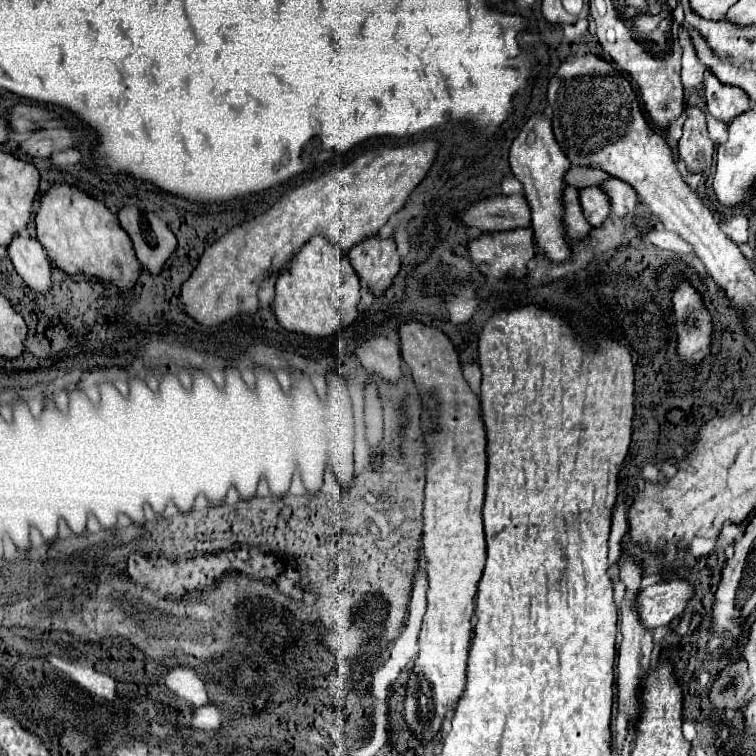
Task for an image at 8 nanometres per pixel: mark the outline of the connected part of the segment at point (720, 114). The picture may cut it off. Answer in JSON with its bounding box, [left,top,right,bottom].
[703,70,749,120]

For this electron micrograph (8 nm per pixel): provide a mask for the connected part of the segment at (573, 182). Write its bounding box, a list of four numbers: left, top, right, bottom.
[565,168,611,188]

